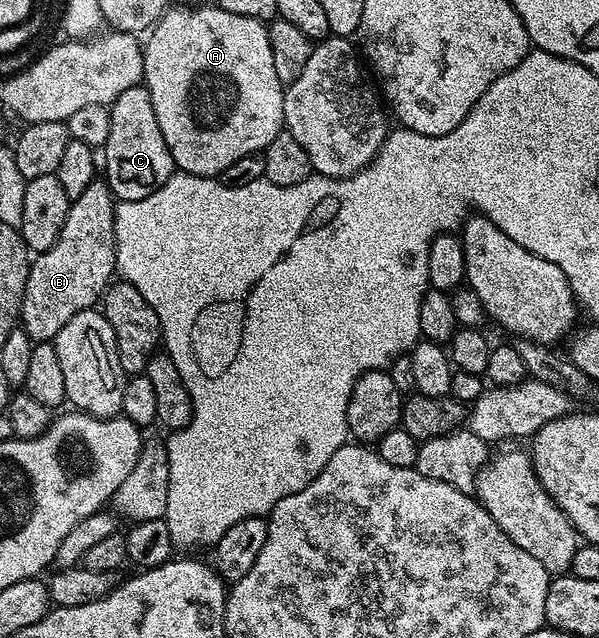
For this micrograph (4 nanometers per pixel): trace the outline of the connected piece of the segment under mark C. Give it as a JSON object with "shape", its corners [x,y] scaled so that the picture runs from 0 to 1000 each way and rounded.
{"shape":[[[242,133],[215,136],[182,163],[184,194],[180,196],[180,221],[174,232],[177,241],[177,270],[174,279],[184,293],[185,307],[197,315],[234,315],[247,309],[274,284],[292,273],[287,240],[280,240],[280,227],[274,221],[274,208],[267,208],[267,196],[260,190],[260,177],[254,171],[250,147]]]}

